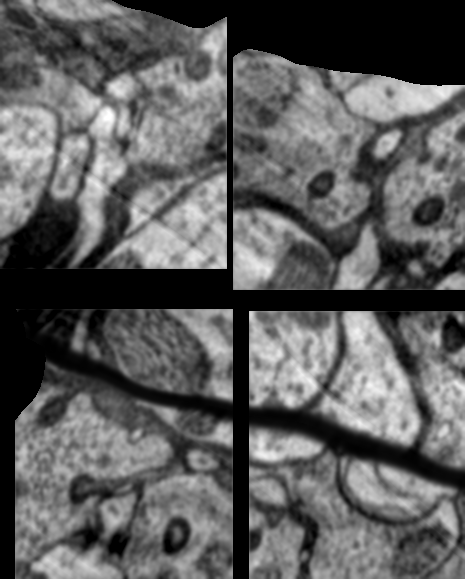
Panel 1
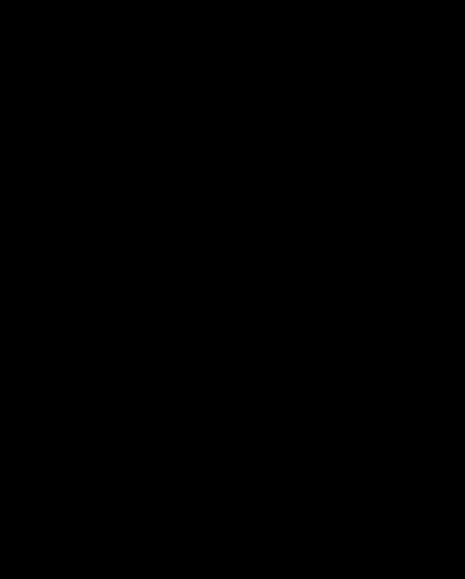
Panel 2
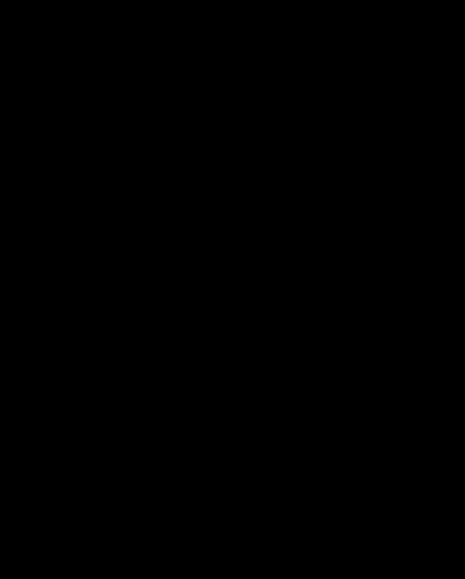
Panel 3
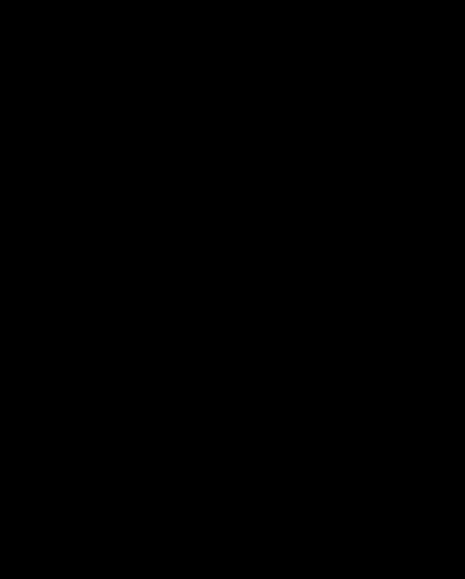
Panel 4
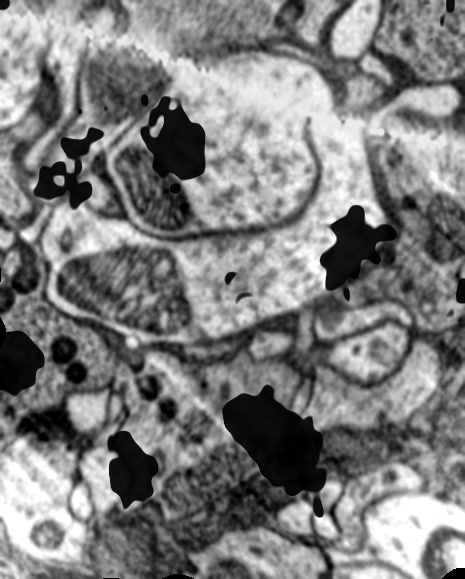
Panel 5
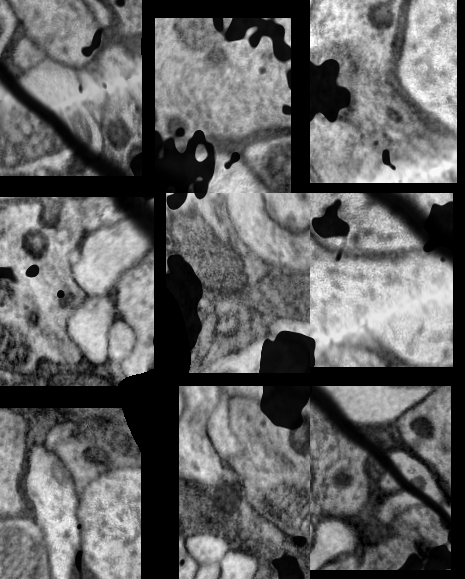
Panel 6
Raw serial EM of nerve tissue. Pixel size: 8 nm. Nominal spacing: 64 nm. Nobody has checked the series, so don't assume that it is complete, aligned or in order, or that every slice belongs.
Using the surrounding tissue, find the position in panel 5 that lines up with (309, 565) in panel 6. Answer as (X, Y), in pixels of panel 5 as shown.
(220, 515)

